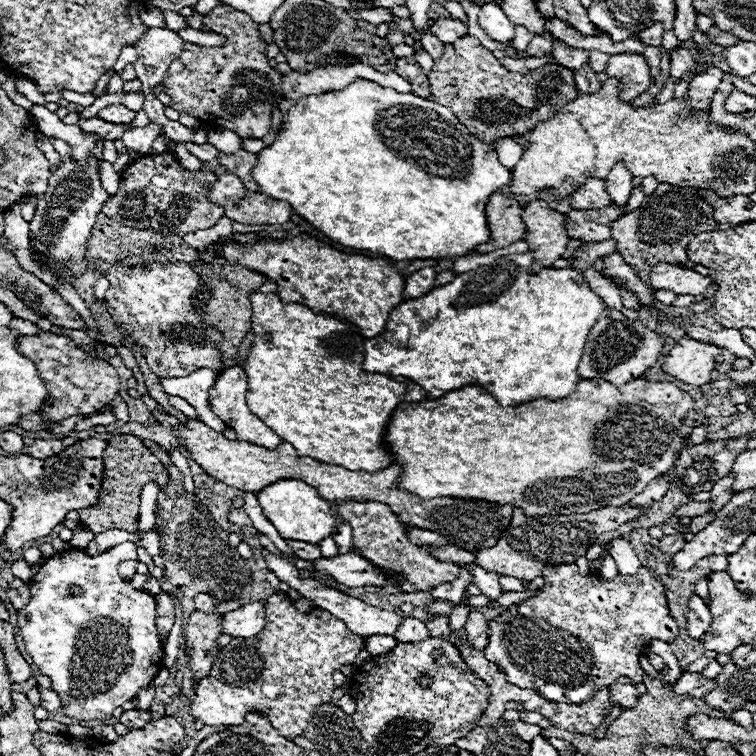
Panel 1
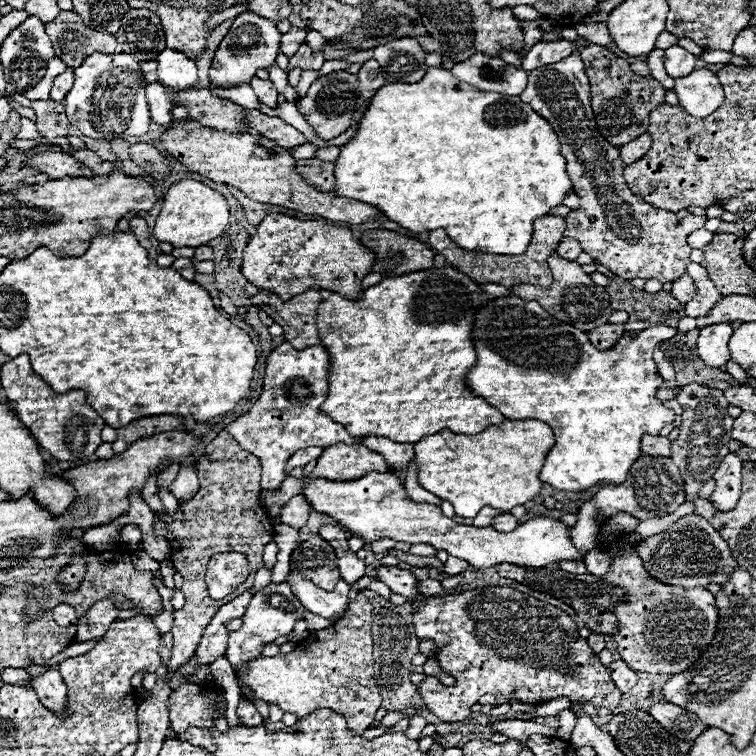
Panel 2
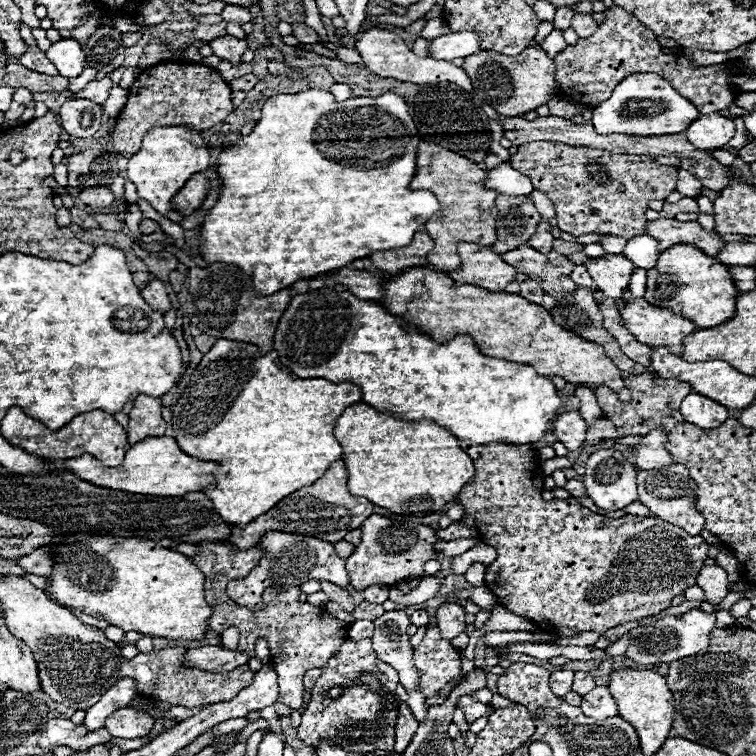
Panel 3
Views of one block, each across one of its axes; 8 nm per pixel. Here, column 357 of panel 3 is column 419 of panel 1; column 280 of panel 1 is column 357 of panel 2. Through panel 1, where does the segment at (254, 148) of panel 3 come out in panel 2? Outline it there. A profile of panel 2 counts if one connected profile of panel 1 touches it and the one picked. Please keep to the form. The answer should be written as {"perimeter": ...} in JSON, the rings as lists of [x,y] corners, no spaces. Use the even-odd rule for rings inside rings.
{"perimeter":[[[428,68],[426,76],[416,84],[396,82],[396,84],[382,86],[370,100],[364,116],[360,118],[354,138],[342,146],[340,156],[334,160],[334,174],[336,174],[334,194],[366,202],[366,204],[382,210],[388,220],[400,224],[402,228],[406,228],[410,232],[420,234],[424,230],[444,228],[448,232],[450,240],[464,250],[478,250],[478,252],[488,252],[488,254],[508,254],[508,256],[518,256],[518,254],[526,252],[526,248],[530,244],[530,236],[532,236],[534,218],[546,216],[554,206],[562,204],[566,192],[572,190],[572,182],[566,174],[566,162],[560,154],[558,138],[556,138],[554,130],[544,122],[544,118],[540,118],[518,96],[504,96],[504,94],[490,94],[490,92],[476,90],[474,86],[452,76],[450,70],[442,70],[442,68]]]}

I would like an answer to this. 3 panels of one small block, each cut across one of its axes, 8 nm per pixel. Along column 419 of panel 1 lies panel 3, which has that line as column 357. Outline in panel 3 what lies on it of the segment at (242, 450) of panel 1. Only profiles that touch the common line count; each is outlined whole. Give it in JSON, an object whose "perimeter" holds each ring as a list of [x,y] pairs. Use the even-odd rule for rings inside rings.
{"perimeter":[[[338,460],[312,486],[306,486],[306,488],[296,490],[294,494],[286,496],[272,510],[258,516],[256,520],[252,520],[248,526],[244,526],[244,528],[234,526],[228,542],[238,546],[238,548],[250,548],[250,546],[258,544],[260,538],[264,536],[264,532],[268,532],[268,530],[304,534],[304,536],[320,538],[320,540],[326,540],[326,542],[338,542],[346,536],[346,532],[360,528],[362,522],[370,514],[374,514],[374,504],[366,498],[352,496],[348,492],[346,484],[348,484],[348,470],[346,470],[344,460]]]}

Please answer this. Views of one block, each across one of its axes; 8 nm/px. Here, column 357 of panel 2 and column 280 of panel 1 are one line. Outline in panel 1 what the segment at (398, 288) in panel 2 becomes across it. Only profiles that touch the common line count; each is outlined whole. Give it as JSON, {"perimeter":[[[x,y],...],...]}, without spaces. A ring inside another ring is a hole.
{"perimeter":[[[256,292],[252,294],[252,332],[256,334],[254,336],[254,344],[252,344],[252,350],[250,350],[250,356],[244,364],[244,370],[248,374],[248,394],[246,394],[246,400],[248,400],[248,406],[250,410],[262,418],[284,442],[290,442],[294,448],[296,448],[296,454],[300,456],[308,456],[312,460],[318,460],[318,462],[324,462],[324,464],[332,464],[332,466],[342,466],[346,470],[360,470],[360,472],[378,472],[378,470],[384,470],[388,468],[392,462],[394,462],[394,454],[390,454],[390,450],[386,448],[384,444],[384,434],[386,434],[386,428],[388,428],[388,422],[396,410],[396,406],[400,402],[424,402],[428,400],[428,394],[416,384],[412,382],[410,378],[394,378],[394,376],[386,376],[386,374],[372,374],[372,372],[364,372],[362,370],[362,362],[364,362],[364,346],[362,346],[362,338],[360,334],[352,332],[352,328],[336,318],[326,318],[326,316],[320,316],[320,314],[314,314],[310,308],[302,306],[302,304],[284,304],[274,292],[270,294],[262,294],[262,292]]]}

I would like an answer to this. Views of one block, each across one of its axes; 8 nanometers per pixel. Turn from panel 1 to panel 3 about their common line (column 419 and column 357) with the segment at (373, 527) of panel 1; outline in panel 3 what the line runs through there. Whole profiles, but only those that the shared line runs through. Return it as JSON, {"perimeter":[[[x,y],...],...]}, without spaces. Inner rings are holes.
{"perimeter":[[[372,514],[360,526],[362,542],[354,548],[354,552],[346,560],[346,570],[350,574],[350,582],[356,590],[364,590],[372,584],[392,586],[398,582],[398,576],[422,576],[424,564],[436,558],[434,544],[440,540],[436,530],[426,524],[414,522],[394,522],[386,516]]]}

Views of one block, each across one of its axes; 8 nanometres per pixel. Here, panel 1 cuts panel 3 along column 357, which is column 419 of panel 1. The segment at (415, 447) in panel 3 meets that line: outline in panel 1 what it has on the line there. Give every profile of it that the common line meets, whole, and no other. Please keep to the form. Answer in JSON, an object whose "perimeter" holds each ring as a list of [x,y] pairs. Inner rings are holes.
{"perimeter":[[[592,378],[592,380],[580,380],[580,386],[576,388],[576,394],[570,394],[568,398],[562,398],[560,402],[550,402],[546,398],[532,400],[520,406],[500,406],[496,398],[492,398],[484,388],[480,386],[464,386],[456,392],[448,392],[442,398],[420,402],[420,404],[400,404],[388,424],[386,430],[386,442],[396,454],[396,462],[402,464],[404,474],[400,478],[400,486],[404,490],[410,490],[412,494],[418,494],[420,498],[436,498],[436,496],[452,496],[452,498],[478,498],[478,500],[492,500],[500,504],[512,504],[516,508],[524,508],[526,514],[586,514],[588,510],[596,510],[600,506],[620,506],[632,500],[636,494],[648,486],[650,480],[658,478],[660,474],[668,472],[680,450],[684,448],[684,442],[688,440],[690,432],[698,426],[700,416],[694,408],[694,398],[678,388],[674,382],[656,382],[656,380],[644,380],[636,378],[628,382],[628,386],[616,388],[604,378]]]}

